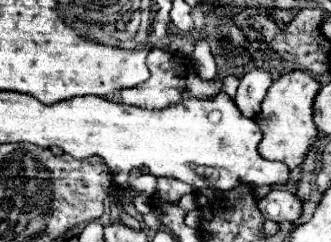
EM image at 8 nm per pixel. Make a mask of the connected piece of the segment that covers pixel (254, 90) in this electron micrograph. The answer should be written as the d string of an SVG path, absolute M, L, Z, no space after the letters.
M252 70L240 80L240 86L236 92L236 98L238 98L236 106L242 116L254 118L260 112L260 104L270 84L272 84L272 76L266 70Z

